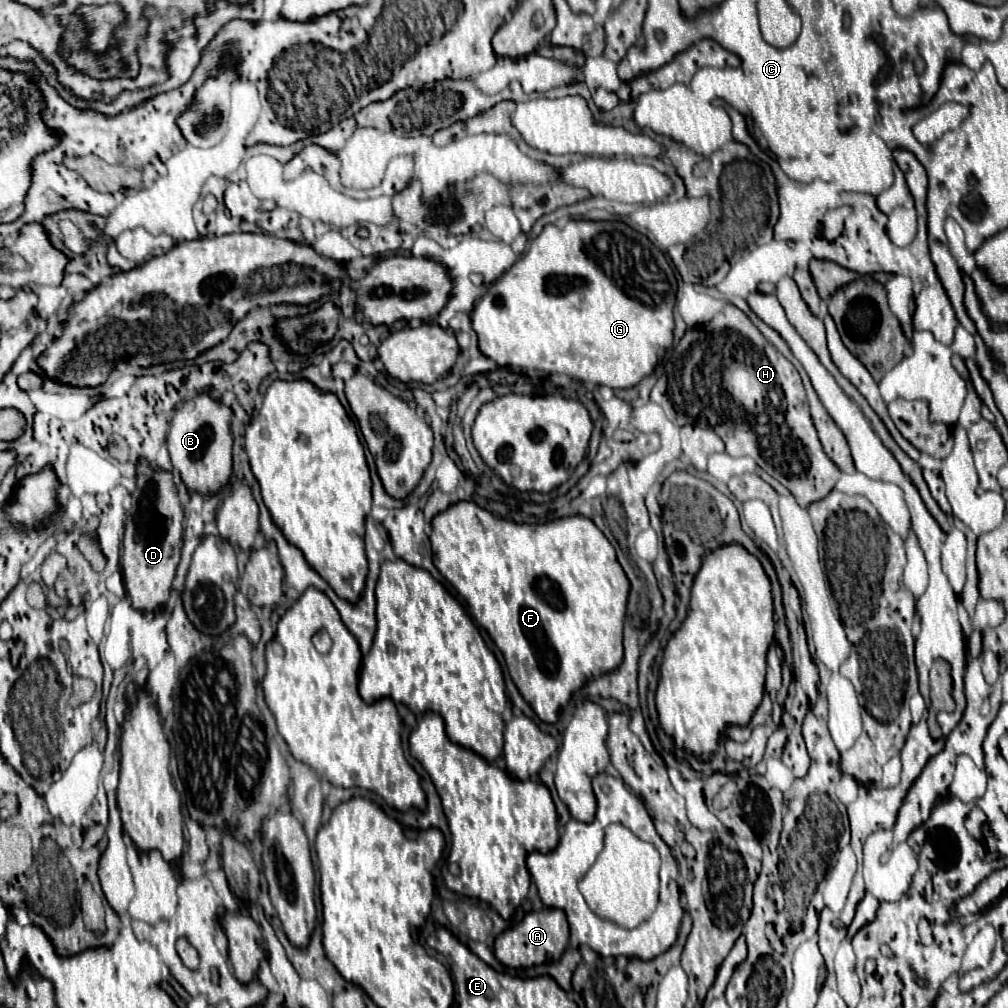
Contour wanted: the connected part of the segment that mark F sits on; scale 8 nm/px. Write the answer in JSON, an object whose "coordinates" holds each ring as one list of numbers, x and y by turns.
{"coordinates":[[463,501,457,505,451,505,447,511,439,513,433,519,433,531,431,531,431,547,433,547,433,563,439,569,439,573,457,589,457,593,465,599,471,615,475,621,489,633,489,637,495,641,499,651,505,657,505,663,509,667,509,675,513,683,517,685,521,697,533,707,537,717,543,723,555,723,559,719,561,707,571,699,575,691,579,691,589,677,601,677,601,673,611,673,621,665,623,661,623,621,625,621,625,611,627,611,627,597,629,597,629,579,625,571,621,569,613,545,607,541,607,537,593,525,589,517,583,515,573,515,573,517,563,517,549,521,545,525,517,525,513,521,499,519,491,515,489,511,481,509,479,505,471,501]]}

